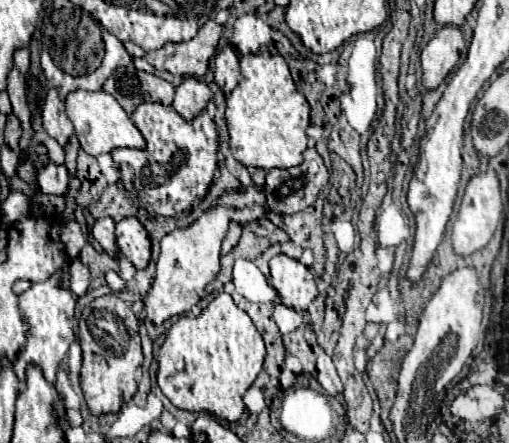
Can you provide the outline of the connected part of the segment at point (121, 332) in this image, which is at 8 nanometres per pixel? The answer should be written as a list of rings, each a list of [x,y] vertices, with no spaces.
[[[114,294],[96,298],[80,322],[80,346],[84,358],[80,380],[90,412],[96,416],[118,412],[136,394],[136,372],[142,364],[138,320],[130,306]]]

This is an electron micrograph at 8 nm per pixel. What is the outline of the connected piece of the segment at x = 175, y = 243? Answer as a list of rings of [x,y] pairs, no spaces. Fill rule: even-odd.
[[[248,188],[244,194],[228,192],[218,202],[216,208],[206,210],[192,226],[184,230],[174,230],[160,240],[160,258],[156,262],[156,276],[152,288],[142,296],[146,320],[152,324],[162,324],[172,316],[182,316],[194,304],[198,304],[204,288],[216,278],[220,272],[220,244],[228,232],[228,222],[236,220],[240,224],[258,220],[266,214],[264,208],[264,192],[262,188]]]

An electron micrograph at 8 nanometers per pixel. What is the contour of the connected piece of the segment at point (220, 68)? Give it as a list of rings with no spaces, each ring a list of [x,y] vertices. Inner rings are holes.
[[[224,44],[222,50],[218,52],[216,66],[214,66],[214,78],[226,96],[242,80],[242,74],[238,68],[238,54],[232,48],[232,44]]]

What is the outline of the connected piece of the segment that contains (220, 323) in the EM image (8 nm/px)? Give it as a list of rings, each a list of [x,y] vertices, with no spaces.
[[[218,294],[202,310],[198,318],[182,316],[168,330],[166,340],[158,350],[158,386],[164,392],[164,396],[180,410],[208,412],[216,418],[234,422],[244,412],[242,396],[260,374],[264,356],[266,356],[266,348],[264,348],[262,336],[258,334],[250,316],[232,302],[230,294]]]

